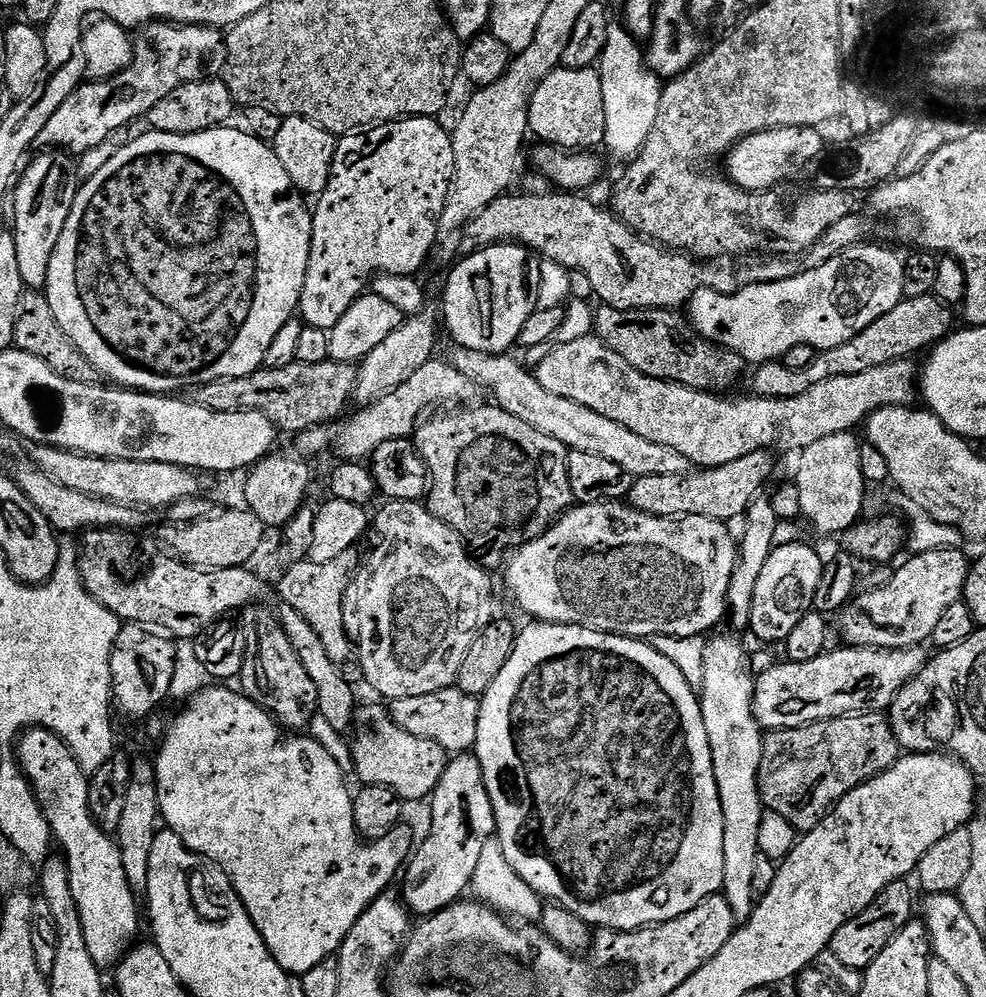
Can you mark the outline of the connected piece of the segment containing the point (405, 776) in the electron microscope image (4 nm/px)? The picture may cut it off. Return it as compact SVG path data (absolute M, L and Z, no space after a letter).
M383 703L380 704L357 707L352 719L350 745L358 777L364 784L386 786L394 790L400 795L401 801L427 801L446 770L449 753L438 746L438 742L406 734L406 730L394 722L391 711Z

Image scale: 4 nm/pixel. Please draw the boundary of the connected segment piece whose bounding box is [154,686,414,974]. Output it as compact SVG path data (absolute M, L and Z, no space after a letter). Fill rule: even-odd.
M228 686L212 687L216 688L204 688L201 690L201 692L194 693L193 696L189 698L188 705L186 705L185 708L173 718L173 720L170 720L170 723L167 725L164 734L164 739L159 745L159 748L161 747L160 753L158 753L157 756L154 756L156 777L158 778L158 802L160 803L160 818L161 821L163 821L163 823L167 825L169 829L171 829L171 831L178 834L178 838L182 838L182 842L187 846L187 848L190 849L191 852L197 852L199 856L204 857L205 860L211 860L217 868L221 868L221 870L227 874L228 881L230 881L234 886L234 890L238 894L238 898L241 900L241 902L243 902L245 910L250 914L250 918L254 922L254 926L258 930L258 934L262 934L262 938L266 942L266 946L270 950L270 954L278 962L278 966L282 966L284 971L289 974L303 974L306 970L314 970L314 966L318 966L322 963L322 961L333 959L333 957L339 953L342 942L346 938L346 934L350 934L350 930L354 924L358 922L358 918L362 918L362 914L366 909L368 909L369 906L372 905L373 900L377 900L379 896L385 895L385 893L391 889L388 887L391 886L392 879L394 879L396 875L396 879L401 875L402 869L405 867L405 865L407 865L414 851L414 840L412 844L412 832L410 829L405 828L405 823L401 822L396 825L394 830L390 830L389 834L386 834L385 837L376 839L372 843L368 842L361 844L362 841L360 836L356 833L356 823L354 822L354 814L352 813L352 801L344 789L339 766L335 762L334 758L332 758L330 754L328 754L326 750L323 749L318 741L312 739L308 734L288 734L285 735L285 740L276 740L276 735L281 735L282 729L280 725L276 723L272 713L267 712L267 710L261 708L260 705L255 704L251 698L244 695L244 693L239 690L233 690L233 692L231 692L231 690L228 689L231 687ZM374 848L385 848L384 862L375 862L376 856L373 852Z

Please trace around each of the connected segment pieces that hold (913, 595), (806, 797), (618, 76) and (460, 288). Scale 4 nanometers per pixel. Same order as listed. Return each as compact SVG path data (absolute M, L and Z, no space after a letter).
M961 549L917 552L907 558L909 560L881 588L873 592L861 591L844 605L838 619L845 645L853 648L914 648L927 645L944 611L962 599L970 561Z
M856 712L852 716L819 720L801 728L777 728L769 731L764 738L760 763L760 800L767 811L782 814L786 822L796 827L797 833L803 834L821 824L837 802L850 794L850 790L885 772L901 755L902 749L884 712Z
M623 26L609 27L608 41L598 61L598 71L606 106L603 147L609 148L623 162L631 161L643 150L650 130L654 130L654 118L658 118L658 102L662 91L661 77L648 69L641 41Z
M495 244L481 248L473 256L464 256L461 264L449 274L448 285L444 288L444 324L459 347L482 354L504 354L511 349L508 348L511 344L519 341L526 318L537 309L540 265L535 259L528 259L532 258L522 244Z

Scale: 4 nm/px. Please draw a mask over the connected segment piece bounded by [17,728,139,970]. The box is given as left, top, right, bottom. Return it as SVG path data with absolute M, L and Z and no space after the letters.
M44 728L29 729L21 735L17 743L17 760L24 775L29 779L36 800L40 804L43 819L52 830L53 839L62 846L63 855L68 862L70 874L70 888L74 893L75 904L78 906L79 916L82 918L83 933L86 934L86 948L97 968L110 970L123 960L125 954L135 945L138 934L138 900L130 890L129 880L123 869L121 850L115 839L102 831L94 822L90 814L89 777L87 771L74 758L60 736L46 731Z

